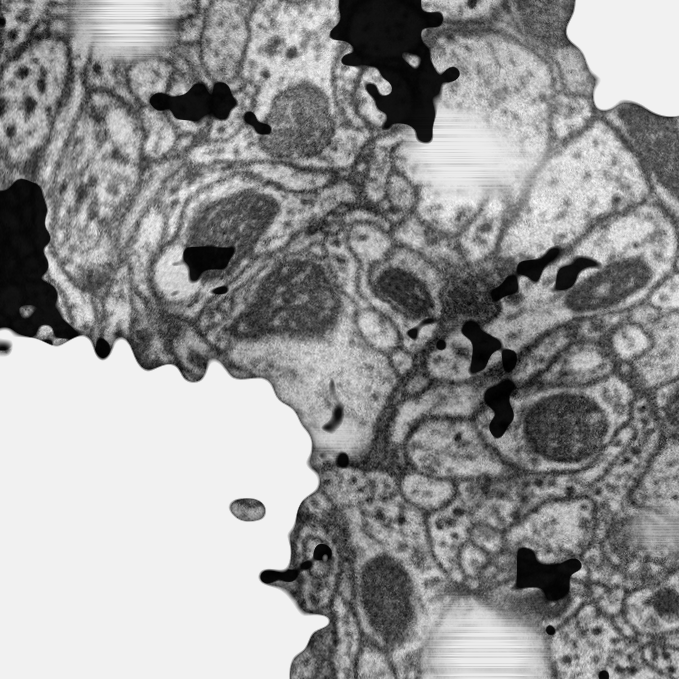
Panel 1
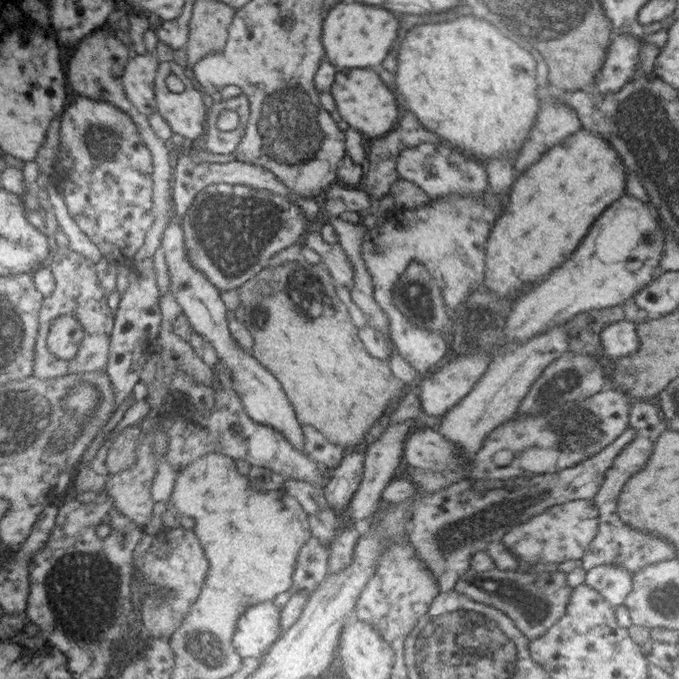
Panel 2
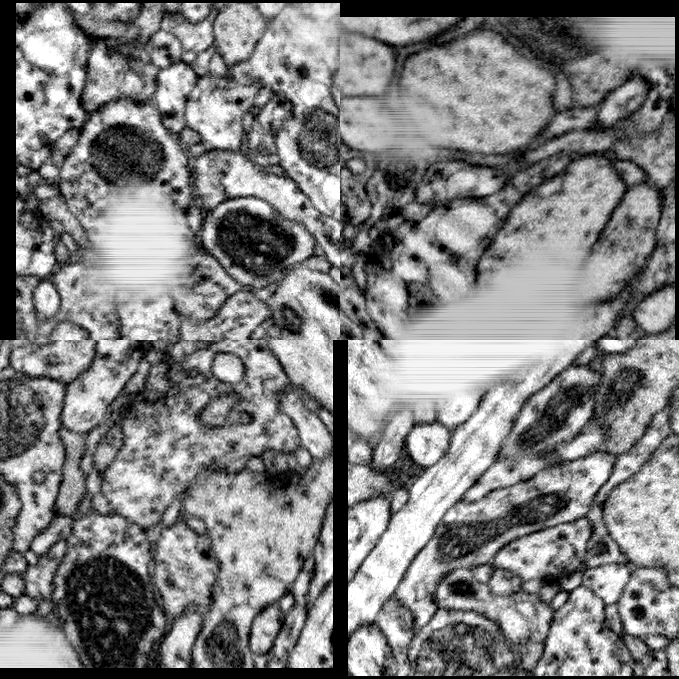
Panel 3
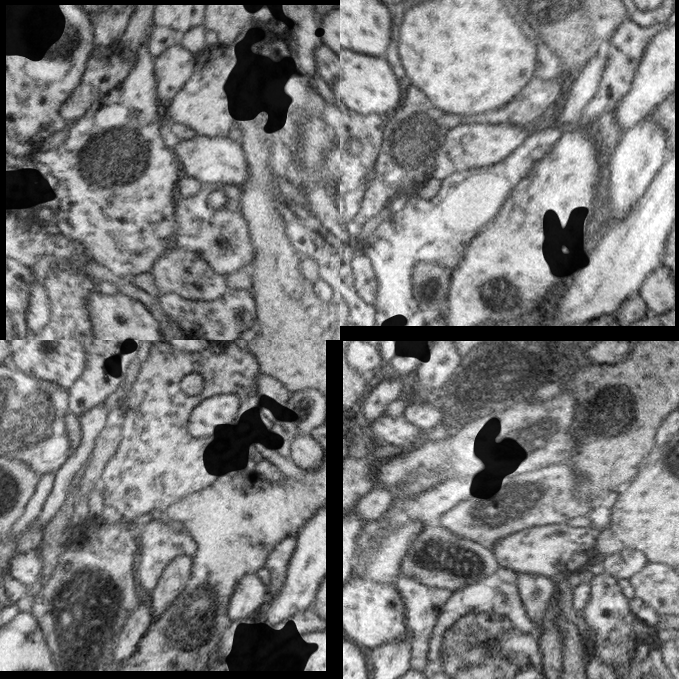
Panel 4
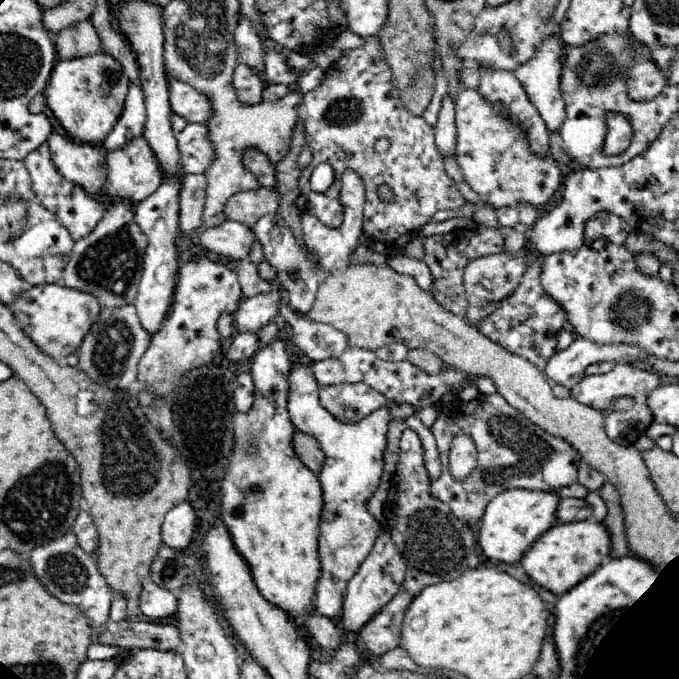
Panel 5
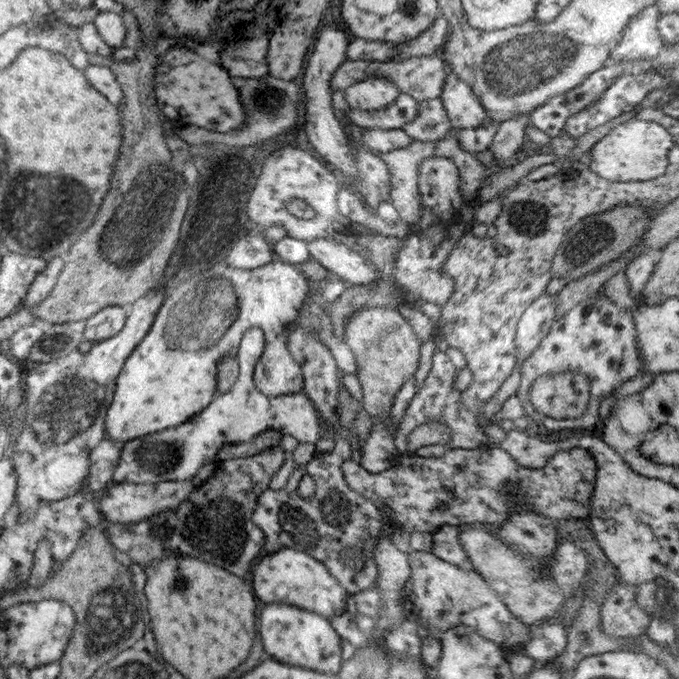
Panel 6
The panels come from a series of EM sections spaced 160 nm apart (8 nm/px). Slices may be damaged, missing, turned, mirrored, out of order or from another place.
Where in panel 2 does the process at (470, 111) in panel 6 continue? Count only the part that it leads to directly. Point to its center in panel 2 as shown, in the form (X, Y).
(258, 630)

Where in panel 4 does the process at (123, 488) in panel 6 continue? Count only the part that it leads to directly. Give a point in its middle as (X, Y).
(468, 147)

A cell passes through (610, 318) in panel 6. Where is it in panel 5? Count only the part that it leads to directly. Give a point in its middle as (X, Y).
(492, 156)

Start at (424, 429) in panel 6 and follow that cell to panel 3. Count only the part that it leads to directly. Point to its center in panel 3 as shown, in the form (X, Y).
(198, 281)

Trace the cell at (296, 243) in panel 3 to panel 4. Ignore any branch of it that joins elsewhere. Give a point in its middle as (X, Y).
(222, 237)

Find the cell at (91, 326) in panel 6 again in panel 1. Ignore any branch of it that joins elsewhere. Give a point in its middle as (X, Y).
(628, 342)

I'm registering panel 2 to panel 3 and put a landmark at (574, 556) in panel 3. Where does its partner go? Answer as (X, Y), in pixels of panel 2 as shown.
(573, 546)

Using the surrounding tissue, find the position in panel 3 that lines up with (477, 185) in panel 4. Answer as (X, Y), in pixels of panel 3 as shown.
(475, 208)

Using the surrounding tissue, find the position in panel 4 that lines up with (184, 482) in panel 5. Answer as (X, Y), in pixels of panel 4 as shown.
(566, 374)

